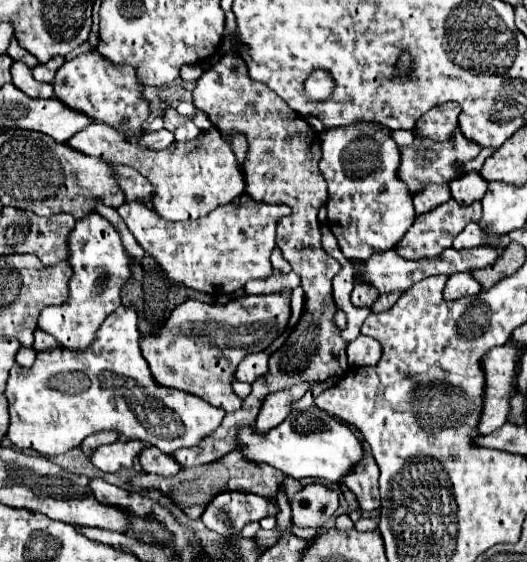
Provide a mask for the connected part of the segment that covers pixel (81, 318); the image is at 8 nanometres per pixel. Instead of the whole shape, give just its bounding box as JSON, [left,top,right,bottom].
[37,213,131,349]

